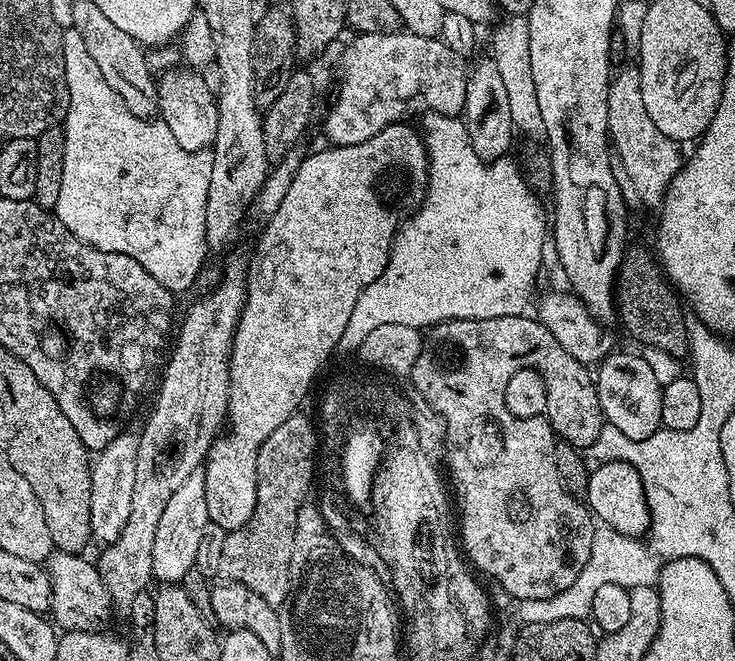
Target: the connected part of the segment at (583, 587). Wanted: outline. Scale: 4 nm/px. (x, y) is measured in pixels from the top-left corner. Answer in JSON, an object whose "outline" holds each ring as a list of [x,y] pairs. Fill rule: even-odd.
{"outline":[[[611,530],[593,531],[592,541],[590,542],[590,556],[582,574],[578,574],[578,578],[574,578],[574,586],[570,586],[570,590],[562,590],[549,600],[519,601],[519,623],[521,625],[541,624],[542,622],[554,622],[562,618],[587,621],[592,611],[594,594],[597,592],[598,586],[613,584],[631,590],[655,585],[658,580],[658,563],[656,564],[655,558],[652,557],[651,550],[640,543],[644,542],[630,536],[624,536],[621,532]]]}

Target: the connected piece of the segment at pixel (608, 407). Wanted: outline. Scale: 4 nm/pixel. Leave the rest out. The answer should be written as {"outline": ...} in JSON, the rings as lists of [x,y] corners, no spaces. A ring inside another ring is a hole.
{"outline":[[[616,352],[605,355],[594,372],[600,410],[609,424],[618,426],[628,440],[645,440],[662,425],[662,387],[640,354]]]}

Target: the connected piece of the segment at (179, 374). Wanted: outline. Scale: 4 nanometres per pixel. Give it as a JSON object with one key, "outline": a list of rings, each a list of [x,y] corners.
{"outline":[[[228,272],[209,296],[202,297],[189,310],[181,326],[179,323],[180,338],[164,368],[160,397],[153,402],[144,429],[138,432],[138,470],[134,470],[130,518],[126,518],[120,537],[107,545],[98,559],[100,578],[113,605],[127,606],[134,602],[134,594],[145,591],[148,583],[153,583],[154,534],[162,519],[162,510],[166,510],[170,494],[203,465],[213,440],[225,427],[230,388],[228,354],[232,351],[236,322],[244,308],[245,291],[245,273]]]}

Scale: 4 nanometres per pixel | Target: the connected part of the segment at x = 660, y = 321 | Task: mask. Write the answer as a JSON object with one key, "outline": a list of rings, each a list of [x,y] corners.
{"outline":[[[629,247],[620,264],[618,280],[618,320],[640,343],[657,348],[675,358],[688,356],[688,335],[684,329],[685,313],[680,313],[681,301],[672,286],[662,277],[653,253],[644,248]]]}

